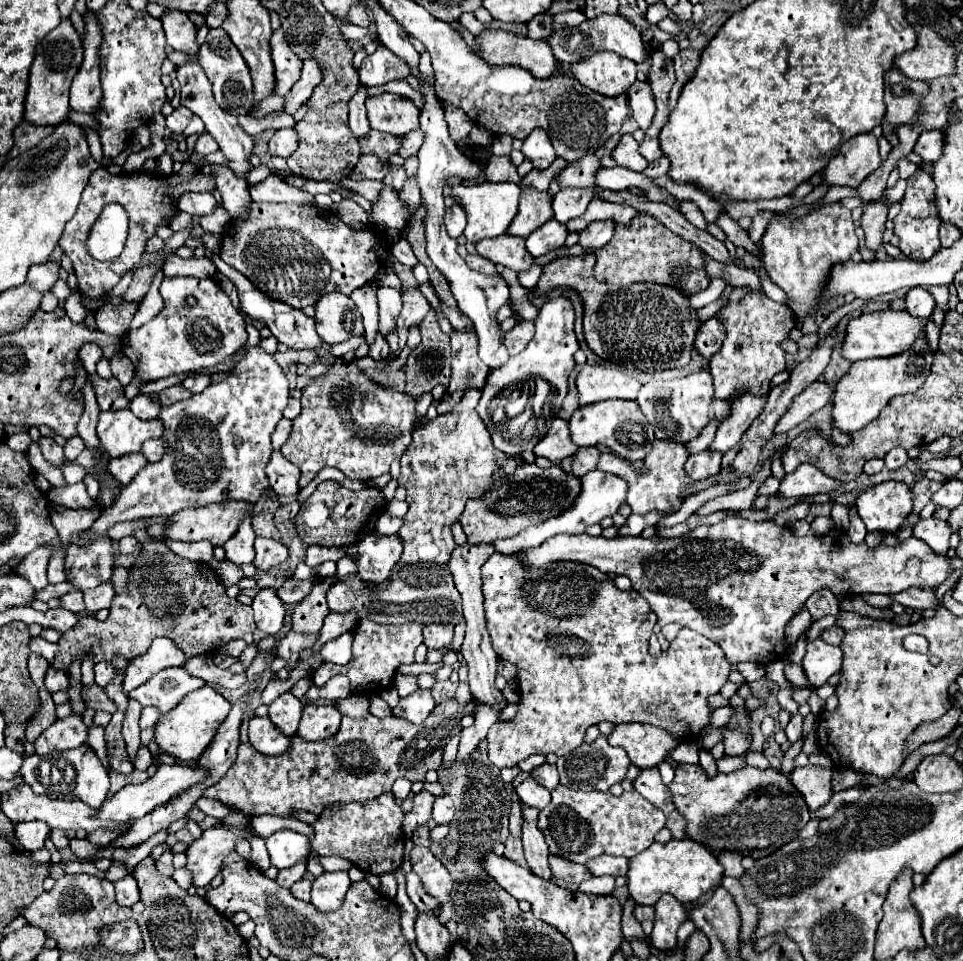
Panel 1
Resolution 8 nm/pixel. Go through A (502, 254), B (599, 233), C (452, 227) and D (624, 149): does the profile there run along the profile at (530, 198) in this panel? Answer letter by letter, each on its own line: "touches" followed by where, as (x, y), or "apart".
A: touches (515, 235)
B: apart
C: apart
D: apart

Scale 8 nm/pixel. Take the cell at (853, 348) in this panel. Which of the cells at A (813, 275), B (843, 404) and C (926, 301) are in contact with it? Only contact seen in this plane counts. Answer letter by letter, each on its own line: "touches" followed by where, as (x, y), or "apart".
A: apart
B: touches (890, 355)
C: touches (913, 315)

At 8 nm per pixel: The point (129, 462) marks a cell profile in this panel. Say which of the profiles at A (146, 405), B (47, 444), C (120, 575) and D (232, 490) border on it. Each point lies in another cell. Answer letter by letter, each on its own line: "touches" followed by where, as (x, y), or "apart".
A: apart
B: apart
C: apart
D: touches (135, 474)

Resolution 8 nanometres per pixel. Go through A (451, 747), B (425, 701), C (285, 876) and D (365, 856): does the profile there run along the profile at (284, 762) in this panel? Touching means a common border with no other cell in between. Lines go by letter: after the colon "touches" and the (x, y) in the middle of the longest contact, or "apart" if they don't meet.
A: touches (444, 746)
B: touches (410, 721)
C: apart
D: touches (354, 801)

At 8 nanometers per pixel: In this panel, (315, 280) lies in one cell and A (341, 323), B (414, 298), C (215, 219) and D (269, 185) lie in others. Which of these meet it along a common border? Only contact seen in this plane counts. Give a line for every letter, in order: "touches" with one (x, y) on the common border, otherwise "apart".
A: touches (332, 291)
B: touches (383, 260)
C: touches (226, 227)
D: touches (284, 202)

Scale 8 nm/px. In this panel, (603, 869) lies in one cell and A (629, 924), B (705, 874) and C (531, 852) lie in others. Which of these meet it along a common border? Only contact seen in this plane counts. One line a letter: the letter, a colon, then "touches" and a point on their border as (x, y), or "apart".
A: apart
B: touches (628, 867)
C: apart

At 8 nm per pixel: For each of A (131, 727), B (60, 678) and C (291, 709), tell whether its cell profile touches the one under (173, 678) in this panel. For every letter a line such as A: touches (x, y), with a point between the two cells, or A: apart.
A: touches (136, 701)
B: apart
C: apart

